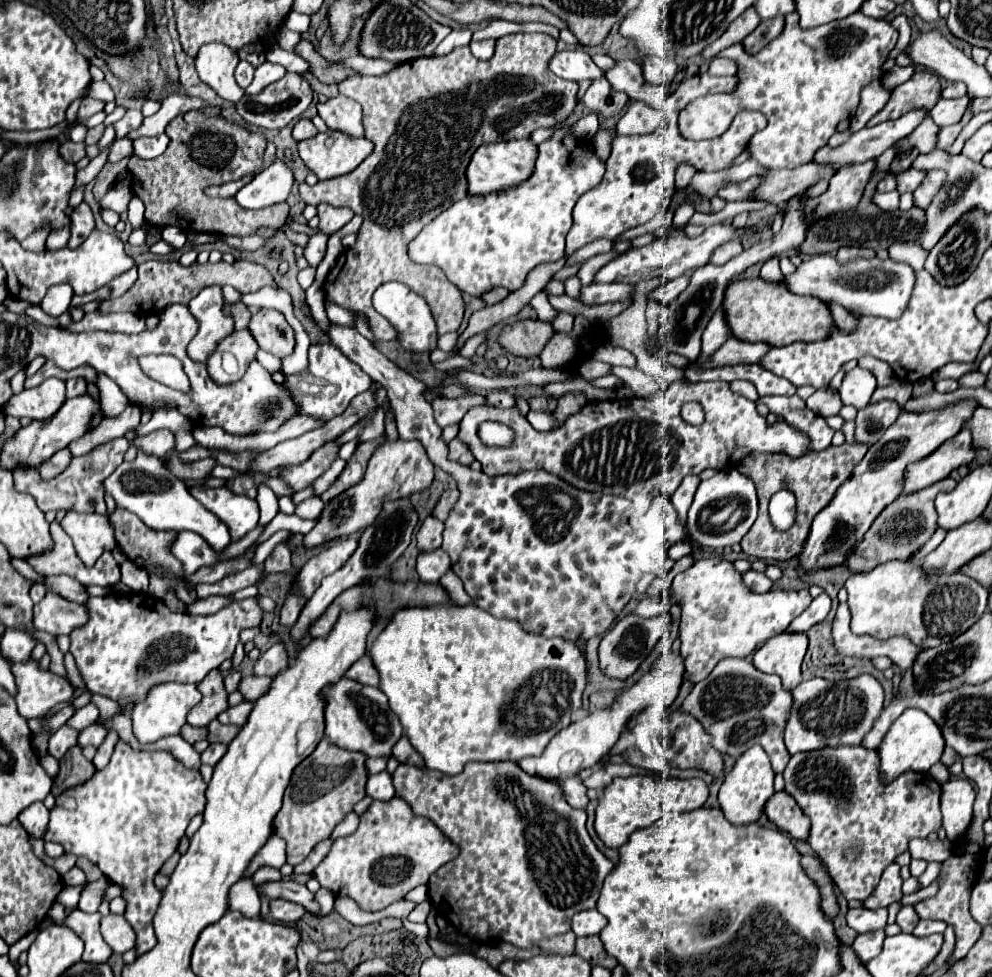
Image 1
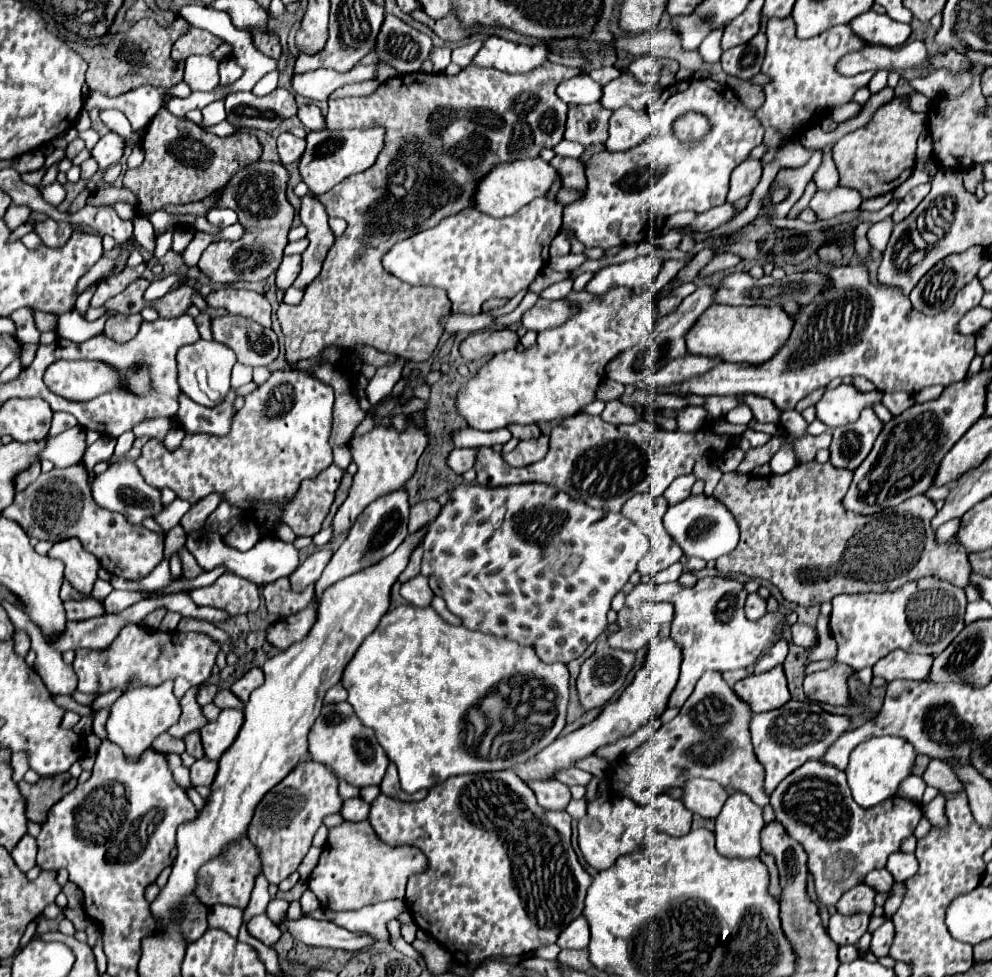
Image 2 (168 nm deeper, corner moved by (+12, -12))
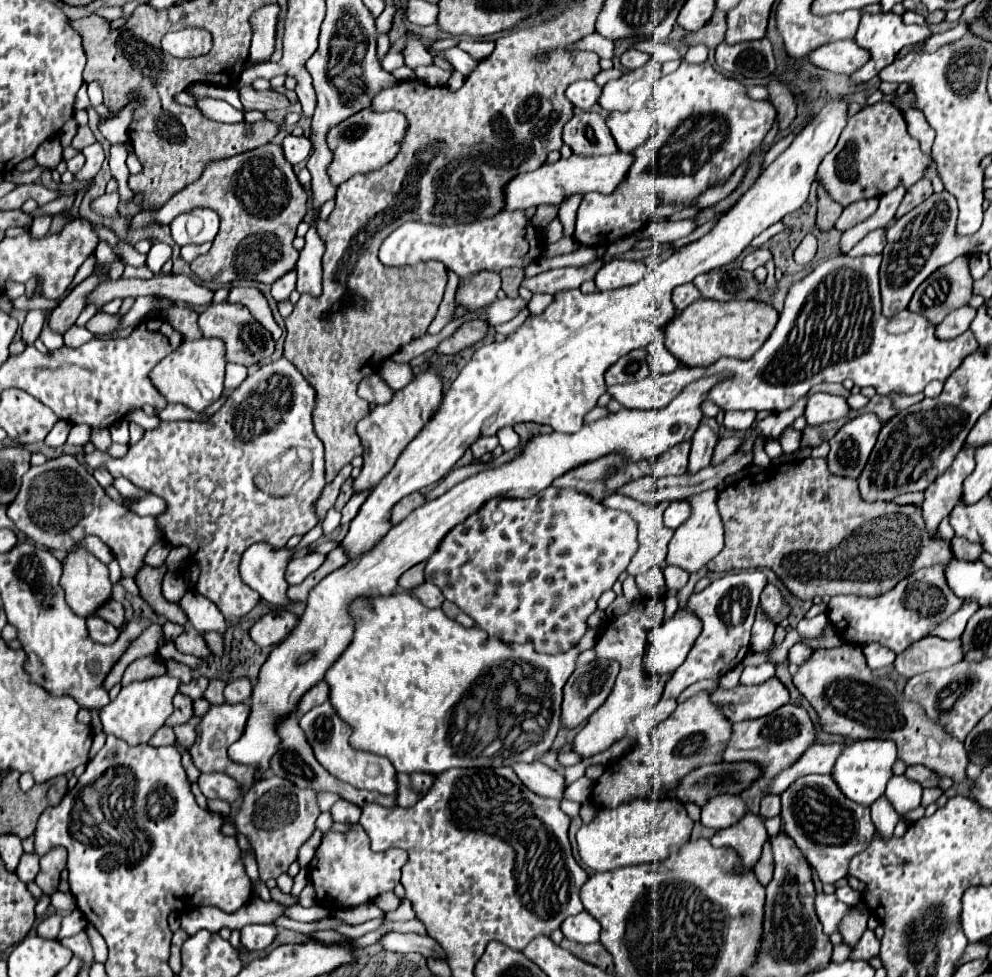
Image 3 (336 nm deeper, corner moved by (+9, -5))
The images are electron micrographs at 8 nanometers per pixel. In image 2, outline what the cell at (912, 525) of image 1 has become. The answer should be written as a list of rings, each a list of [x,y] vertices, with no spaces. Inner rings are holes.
[[[815,460],[799,464],[791,472],[779,476],[769,474],[757,478],[751,474],[737,474],[737,472],[723,474],[713,496],[733,512],[739,524],[741,540],[733,552],[717,560],[715,564],[717,572],[721,574],[739,572],[749,578],[765,578],[781,590],[785,600],[795,602],[799,606],[831,602],[839,594],[893,592],[903,584],[925,576],[937,576],[959,588],[967,586],[971,574],[967,552],[961,548],[961,544],[955,542],[947,544],[935,542],[935,530],[931,528],[931,518],[937,514],[937,508],[927,496],[923,494],[913,496],[895,508],[887,508],[871,516],[859,516],[847,512],[841,504],[851,484],[851,476],[853,474],[849,470],[833,468],[829,462],[819,464]]]

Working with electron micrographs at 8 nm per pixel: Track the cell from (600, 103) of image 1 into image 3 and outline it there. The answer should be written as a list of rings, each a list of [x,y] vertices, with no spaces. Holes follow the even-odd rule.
[[[578,111],[564,125],[564,143],[578,155],[608,155],[618,151],[606,119],[596,111]]]

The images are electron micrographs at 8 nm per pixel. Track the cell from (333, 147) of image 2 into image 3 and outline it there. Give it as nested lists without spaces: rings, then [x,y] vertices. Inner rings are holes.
[[[362,109],[354,115],[350,115],[348,119],[344,119],[342,123],[334,125],[328,135],[328,147],[332,151],[332,163],[328,165],[328,175],[334,187],[338,187],[340,183],[344,183],[346,179],[350,179],[356,173],[368,173],[374,169],[380,169],[384,163],[392,161],[390,157],[398,153],[400,141],[404,137],[404,129],[406,129],[406,121],[404,115],[398,111],[386,111],[386,113],[376,113],[370,109]]]

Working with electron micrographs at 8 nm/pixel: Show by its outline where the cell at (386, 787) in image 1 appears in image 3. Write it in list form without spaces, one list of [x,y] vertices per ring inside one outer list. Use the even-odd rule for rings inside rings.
[[[346,799],[336,801],[336,805],[330,811],[332,811],[332,819],[334,821],[340,821],[340,823],[356,823],[360,819],[360,813],[362,813],[360,807],[352,805]]]

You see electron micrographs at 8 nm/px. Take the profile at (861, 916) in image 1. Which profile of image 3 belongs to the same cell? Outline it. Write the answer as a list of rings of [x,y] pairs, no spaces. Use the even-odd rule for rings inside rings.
[[[818,893],[818,897],[816,897],[816,913],[824,927],[824,933],[828,933],[828,935],[840,931],[840,923],[844,919],[844,915],[848,915],[852,909],[858,909],[860,913],[870,913],[866,907],[866,901],[860,901],[858,905],[850,907],[850,905],[844,905],[842,901],[838,901],[836,895]]]

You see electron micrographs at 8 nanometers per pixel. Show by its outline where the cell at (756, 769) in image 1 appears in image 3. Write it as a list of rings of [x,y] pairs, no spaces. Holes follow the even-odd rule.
[[[744,813],[744,817],[738,819],[734,825],[720,829],[712,837],[712,845],[734,847],[742,859],[742,867],[752,869],[760,857],[760,851],[766,839],[768,839],[768,833],[762,817],[756,813]]]

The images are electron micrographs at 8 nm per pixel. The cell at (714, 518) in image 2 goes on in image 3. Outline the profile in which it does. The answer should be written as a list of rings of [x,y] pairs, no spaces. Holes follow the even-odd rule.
[[[686,499],[684,501],[672,501],[668,505],[668,509],[664,511],[664,525],[670,529],[678,529],[684,521],[688,521],[690,513],[692,513],[692,507]]]

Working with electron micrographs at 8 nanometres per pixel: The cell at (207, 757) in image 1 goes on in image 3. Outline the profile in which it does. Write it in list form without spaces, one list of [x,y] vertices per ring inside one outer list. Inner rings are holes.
[[[202,773],[198,785],[208,799],[220,797],[234,803],[240,797],[240,785],[226,773]]]

